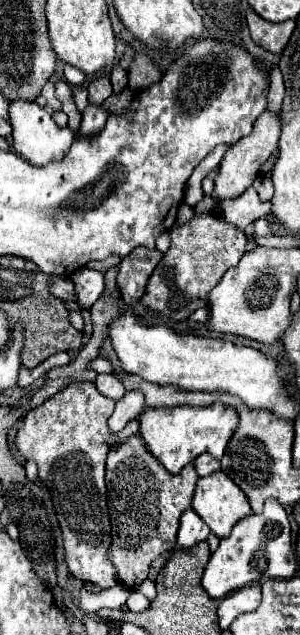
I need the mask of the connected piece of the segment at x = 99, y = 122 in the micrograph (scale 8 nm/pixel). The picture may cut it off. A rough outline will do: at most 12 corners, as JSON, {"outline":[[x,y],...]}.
{"outline":[[87,106],[77,136],[91,138],[101,134],[107,112],[99,106]]}

